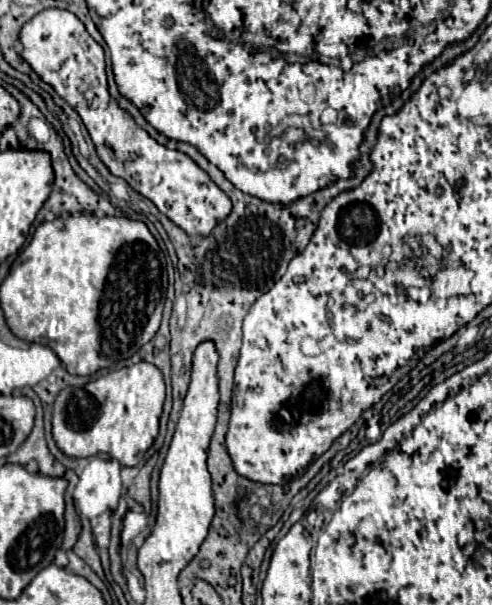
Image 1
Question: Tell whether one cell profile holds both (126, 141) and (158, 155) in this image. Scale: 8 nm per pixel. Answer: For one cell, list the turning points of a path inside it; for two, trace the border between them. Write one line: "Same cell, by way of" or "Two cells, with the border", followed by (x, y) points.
Same cell, by way of (143, 144)

